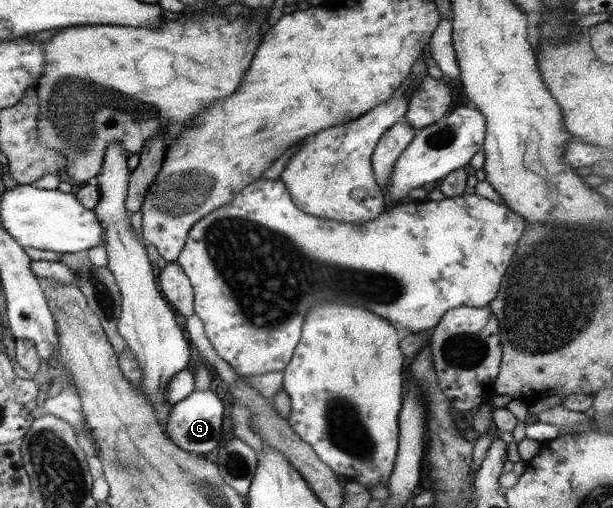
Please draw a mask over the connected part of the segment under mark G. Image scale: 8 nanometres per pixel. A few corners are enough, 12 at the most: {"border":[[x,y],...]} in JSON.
{"border":[[215,390],[176,402],[166,434],[188,453],[222,440],[225,406]]}

